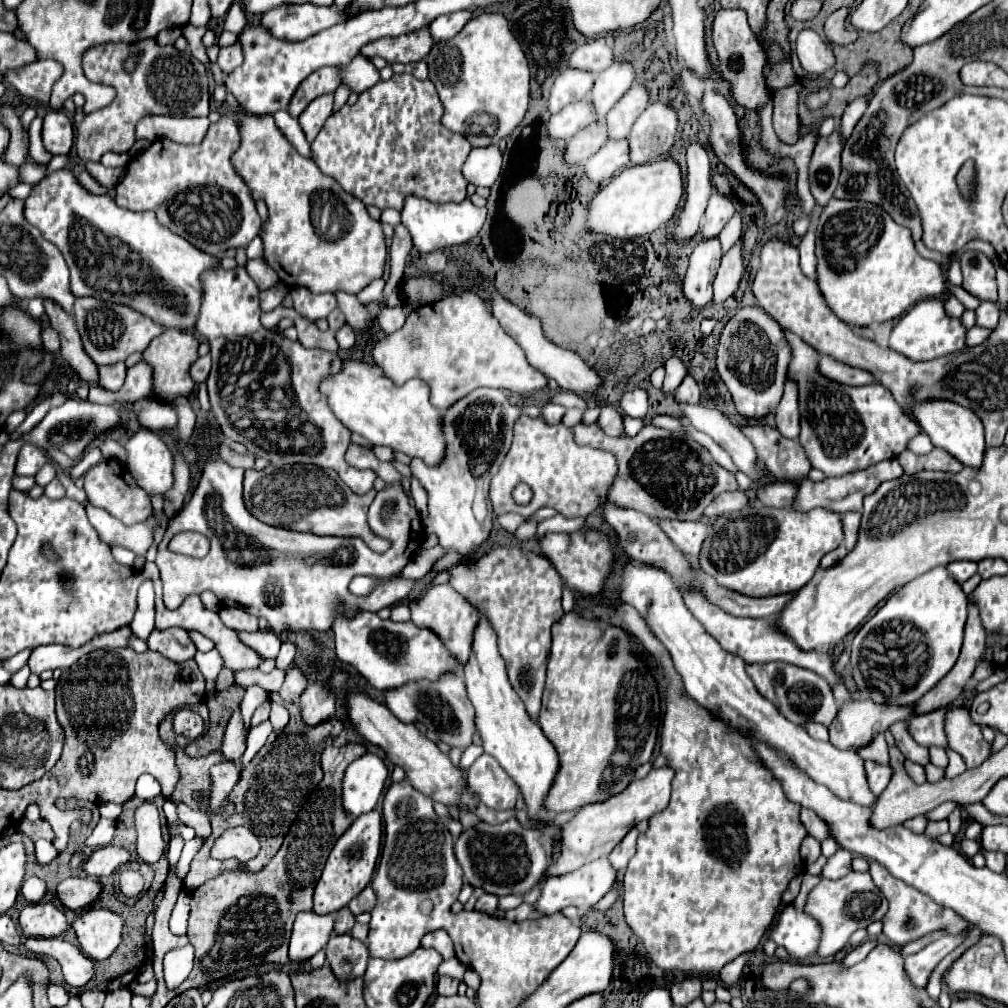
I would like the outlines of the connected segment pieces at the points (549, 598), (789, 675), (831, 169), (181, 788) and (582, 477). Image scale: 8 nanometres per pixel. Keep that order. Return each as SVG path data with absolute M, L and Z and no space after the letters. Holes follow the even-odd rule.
M496 546L488 554L480 556L476 564L470 568L464 568L460 564L448 568L450 574L450 584L476 606L482 614L486 614L498 634L498 650L502 658L506 660L508 668L508 678L512 688L518 692L522 702L526 704L526 710L532 720L538 718L540 712L540 698L544 690L544 680L546 680L546 660L550 652L550 628L552 624L564 614L562 612L562 580L558 572L552 568L552 564L540 556L536 550L524 548L524 546Z
M768 662L768 664L750 664L746 666L746 672L750 680L754 682L756 690L768 698L790 722L794 724L808 724L808 722L820 722L828 726L834 716L838 714L838 706L832 696L832 688L828 682L818 676L816 672L808 672L804 668L786 664L786 662Z
M838 128L836 132L830 136L830 138L820 138L818 144L816 144L816 152L812 154L812 160L810 160L810 168L808 168L808 182L810 182L810 190L812 190L812 196L814 200L824 206L832 194L834 194L834 188L838 184L838 176L840 176L840 152L842 152L842 138L838 134Z
M176 750L176 764L180 770L180 780L176 784L172 798L176 802L186 802L193 808L195 803L192 792L202 788L203 804L208 804L211 788L210 766L214 766L218 762L226 762L222 752L212 752L202 758L190 758L184 754L184 750Z
M520 416L514 426L514 440L510 452L506 454L498 474L492 478L490 500L496 516L506 512L518 512L528 518L544 506L556 508L566 518L588 516L596 508L600 508L602 502L608 500L608 490L616 474L618 464L614 454L576 444L572 430L564 424L550 426L542 418ZM520 482L526 482L534 492L532 500L526 506L516 504L512 498L512 490Z

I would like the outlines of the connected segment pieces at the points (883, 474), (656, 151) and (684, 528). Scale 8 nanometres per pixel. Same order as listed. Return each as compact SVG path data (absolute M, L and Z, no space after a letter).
M894 458L894 460L884 460L884 462L876 464L876 466L870 466L870 468L862 470L862 472L842 476L842 478L824 478L822 482L802 480L798 484L798 492L796 492L796 500L794 500L792 508L798 510L798 512L810 512L814 508L824 508L824 510L830 510L830 512L836 512L836 514L844 514L844 512L850 512L850 510L860 512L864 496L872 494L884 480L898 479L903 474L902 466Z
M652 102L634 122L628 144L630 164L644 164L666 154L676 138L678 116L670 104Z
M656 520L666 536L682 550L686 556L698 558L702 542L708 536L708 526L704 522L678 522L678 520Z

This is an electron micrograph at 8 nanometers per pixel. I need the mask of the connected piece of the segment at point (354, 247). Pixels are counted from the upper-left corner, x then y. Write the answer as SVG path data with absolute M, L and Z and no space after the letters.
M230 92L226 102L232 108L232 112L240 118L240 134L242 134L242 144L238 152L232 156L232 164L236 172L246 180L246 184L250 184L252 196L262 198L268 204L268 220L262 224L260 238L264 244L264 260L270 268L278 272L280 280L286 286L304 286L314 294L322 292L358 294L372 280L382 278L388 248L384 242L380 222L368 216L366 206L358 198L344 192L334 178L322 174L312 160L300 156L296 148L278 130L272 116L240 114L238 102Z

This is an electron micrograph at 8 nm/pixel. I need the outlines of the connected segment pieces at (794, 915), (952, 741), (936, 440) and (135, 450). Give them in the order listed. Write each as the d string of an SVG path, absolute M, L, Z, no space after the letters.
M804 874L804 888L800 890L798 898L780 914L778 926L770 934L770 938L778 946L784 946L792 958L806 958L818 948L822 928L818 928L818 922L812 920L812 916L804 910L806 898L818 882L820 876Z
M968 708L948 710L946 736L948 736L948 746L954 748L964 758L968 768L980 766L992 754L992 744L988 744L982 738L980 728L972 724Z
M938 400L938 402L914 404L912 414L914 414L916 422L920 424L920 428L930 436L934 446L946 450L948 454L958 458L964 466L970 466L970 468L980 468L982 466L982 458L984 458L984 452L986 452L984 428L982 428L980 418L974 412L962 408L954 402Z
M140 428L126 442L126 468L148 494L162 494L172 486L172 454L158 434Z

